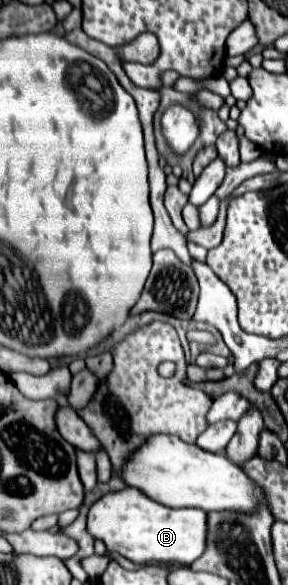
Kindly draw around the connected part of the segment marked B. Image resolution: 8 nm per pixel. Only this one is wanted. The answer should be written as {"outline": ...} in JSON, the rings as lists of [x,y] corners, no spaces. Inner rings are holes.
{"outline":[[[124,488],[120,492],[112,492],[102,496],[98,502],[92,504],[88,512],[88,532],[94,538],[104,540],[108,552],[118,552],[124,558],[132,560],[134,564],[146,562],[178,562],[190,566],[206,552],[206,522],[208,514],[198,508],[168,508],[152,498],[148,498],[142,490]]]}

